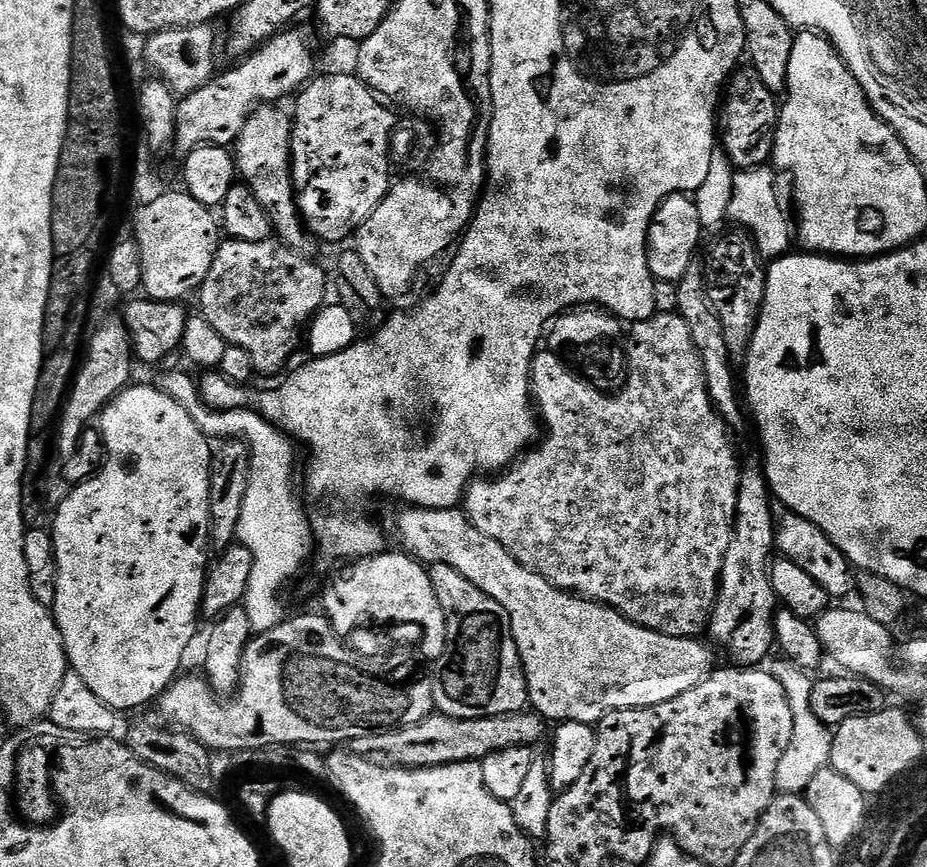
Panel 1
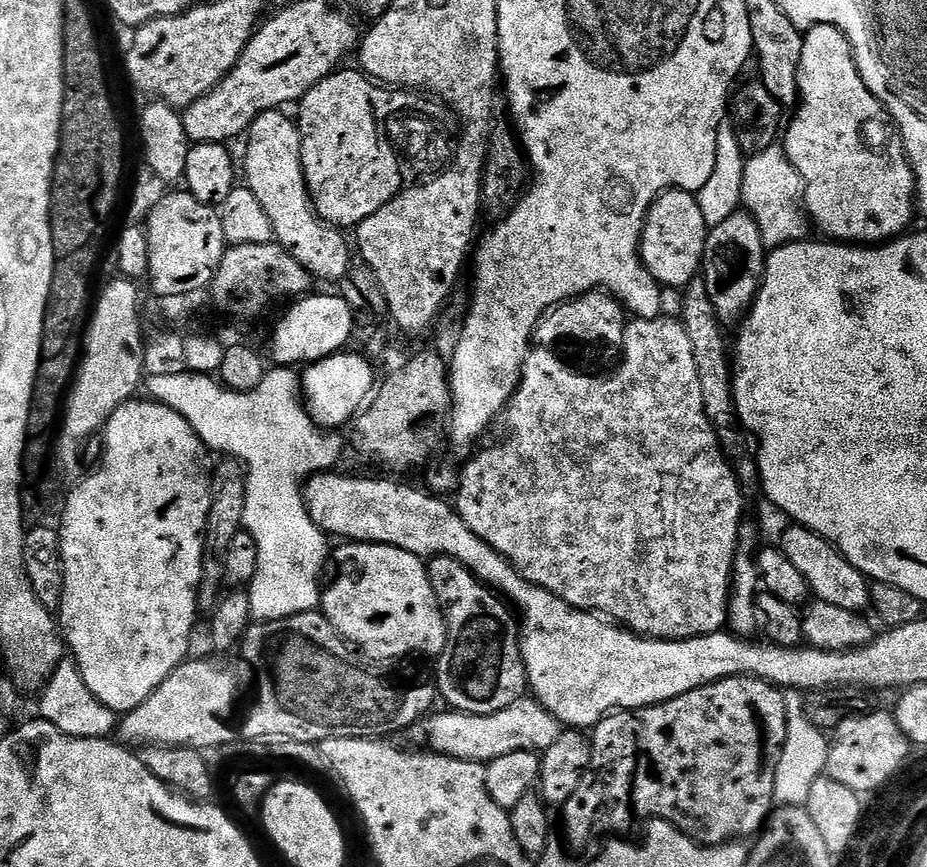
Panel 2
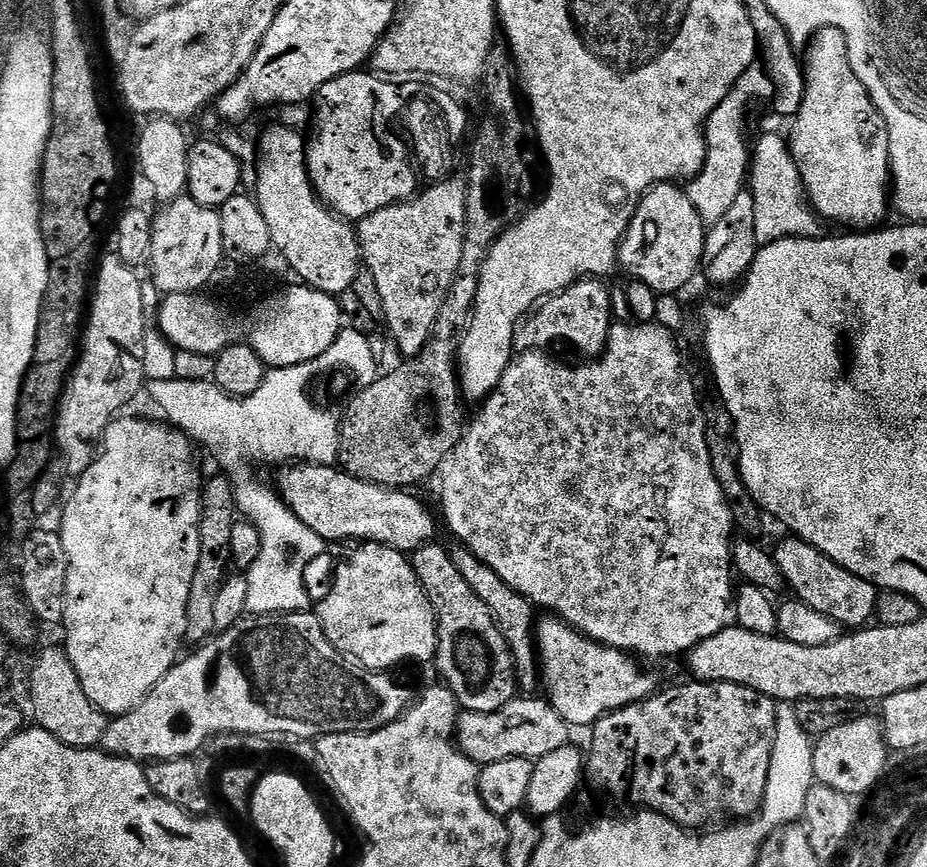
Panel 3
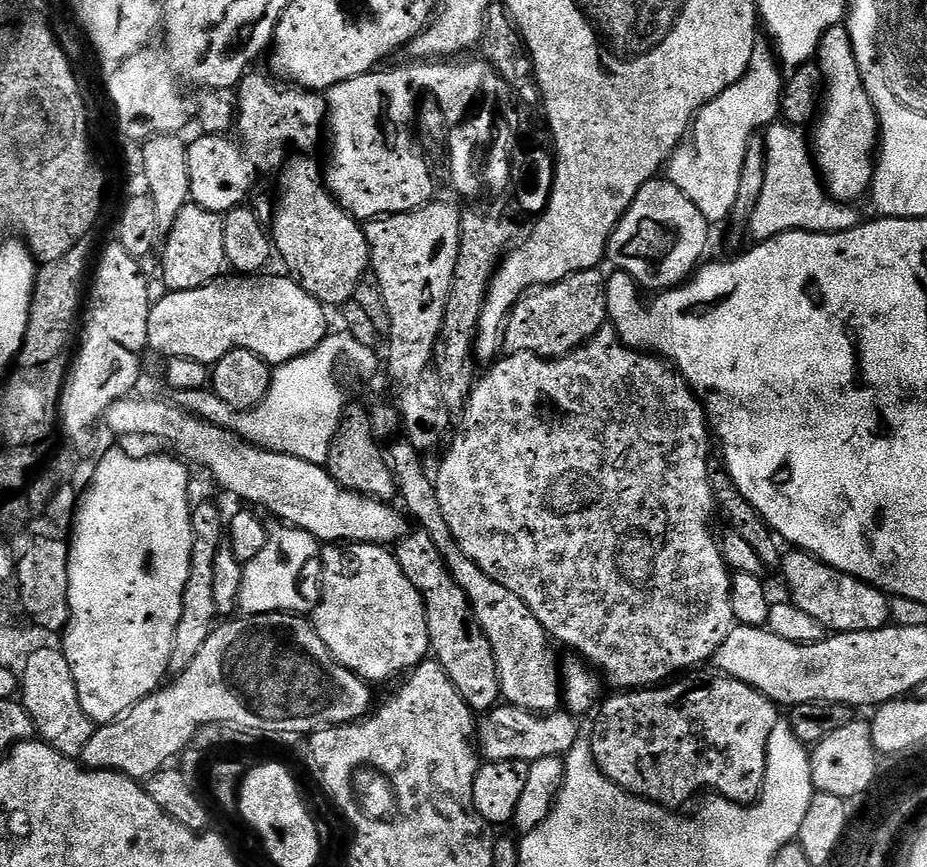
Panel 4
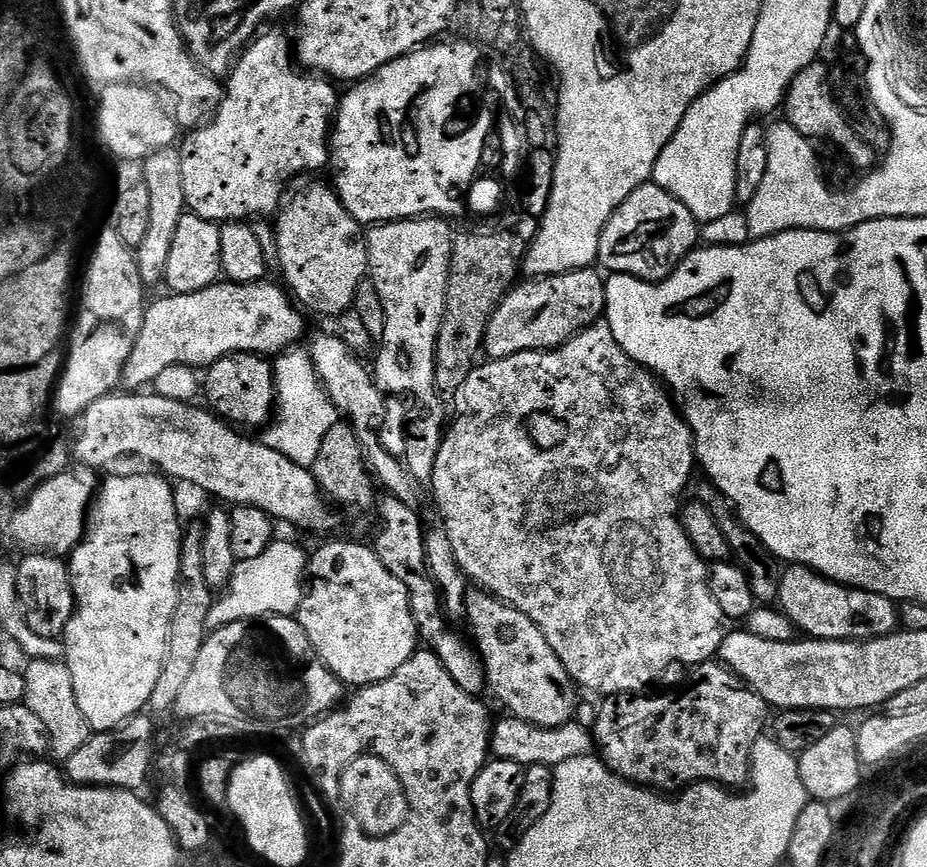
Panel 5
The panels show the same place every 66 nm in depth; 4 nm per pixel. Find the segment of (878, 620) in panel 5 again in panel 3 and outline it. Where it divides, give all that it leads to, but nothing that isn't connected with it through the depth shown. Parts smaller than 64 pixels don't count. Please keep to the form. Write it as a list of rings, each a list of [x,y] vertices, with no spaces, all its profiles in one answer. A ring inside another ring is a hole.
[[[787,539],[774,548],[774,555],[778,570],[782,570],[784,575],[785,585],[789,589],[792,587],[791,595],[818,614],[826,614],[826,618],[840,625],[841,629],[859,630],[865,627],[875,617],[878,589],[870,582],[850,574],[850,570],[838,566],[838,562],[826,558],[822,550],[804,540]]]

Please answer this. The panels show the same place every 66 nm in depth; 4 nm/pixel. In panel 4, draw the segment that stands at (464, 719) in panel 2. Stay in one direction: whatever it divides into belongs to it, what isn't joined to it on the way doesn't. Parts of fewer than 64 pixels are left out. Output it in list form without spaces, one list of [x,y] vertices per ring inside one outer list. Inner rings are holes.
[[[505,703],[481,715],[478,720],[478,752],[485,761],[506,762],[507,760],[533,761],[568,755],[574,742],[581,739],[582,732],[576,725],[577,717],[567,710],[558,712],[527,712]],[[504,707],[504,708],[503,708]]]

